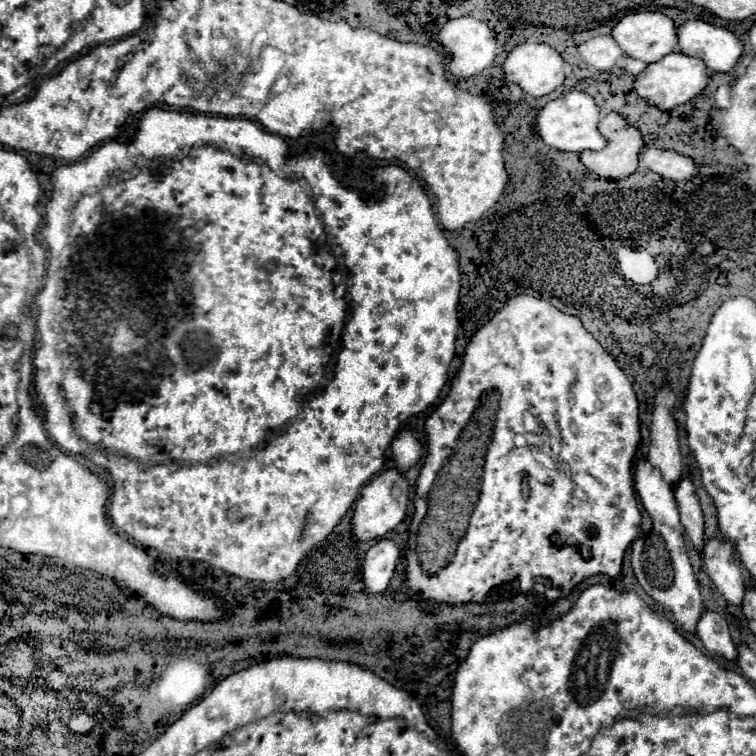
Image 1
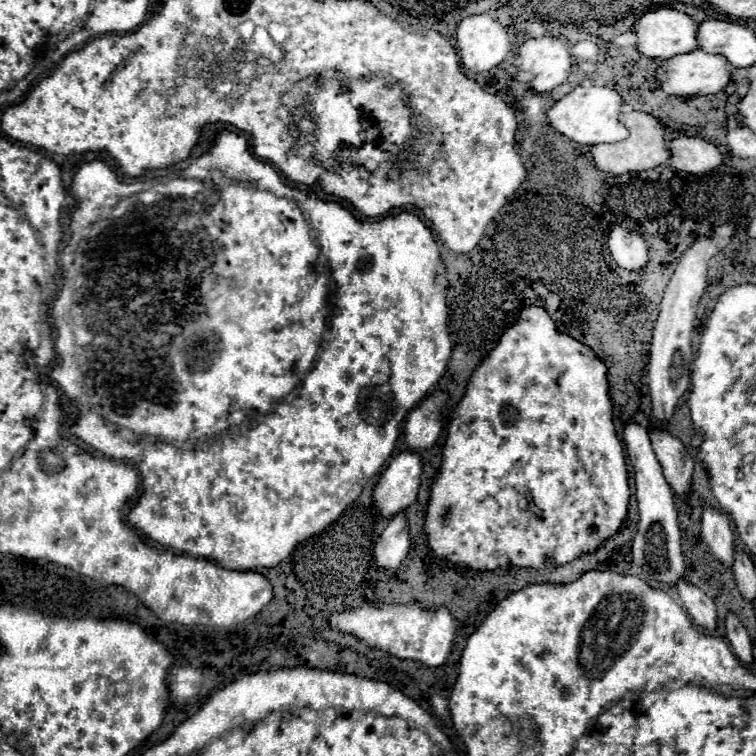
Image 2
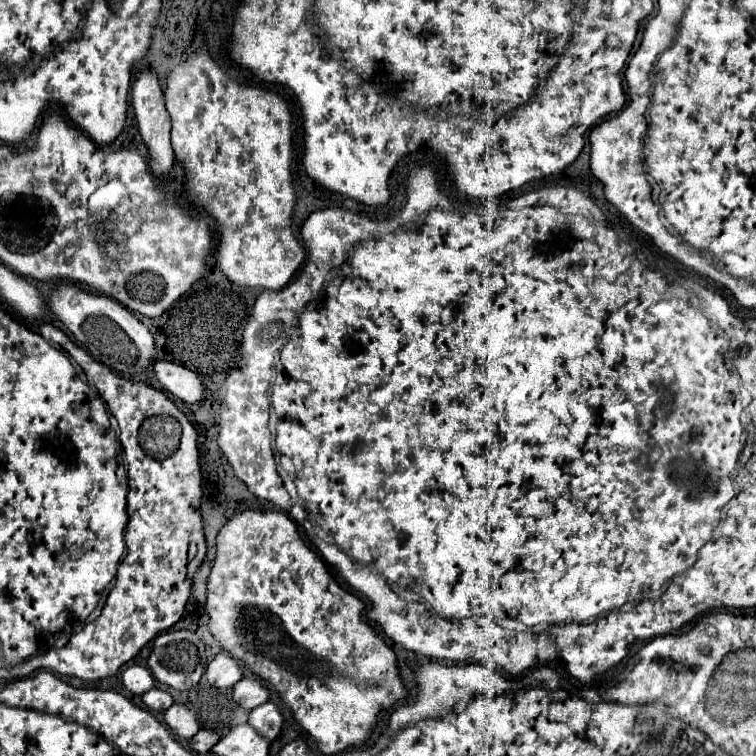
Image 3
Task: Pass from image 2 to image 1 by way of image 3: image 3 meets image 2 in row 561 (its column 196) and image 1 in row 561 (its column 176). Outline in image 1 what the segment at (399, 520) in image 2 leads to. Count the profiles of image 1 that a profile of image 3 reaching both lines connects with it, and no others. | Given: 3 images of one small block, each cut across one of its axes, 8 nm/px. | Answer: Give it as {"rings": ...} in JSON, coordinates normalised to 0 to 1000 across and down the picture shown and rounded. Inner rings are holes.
{"rings":[[[505,712],[497,717],[481,738],[481,775],[484,783],[500,786],[508,783],[519,767],[524,754],[524,743],[529,741],[529,725],[521,714]]]}

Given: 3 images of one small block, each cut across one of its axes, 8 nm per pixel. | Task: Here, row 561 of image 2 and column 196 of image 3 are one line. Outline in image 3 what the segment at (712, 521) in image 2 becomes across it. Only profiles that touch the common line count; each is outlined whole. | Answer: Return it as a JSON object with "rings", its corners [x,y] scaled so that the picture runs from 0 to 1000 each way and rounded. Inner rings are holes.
{"rings":[[[238,931],[225,934],[217,942],[217,952],[228,963],[228,968],[238,976],[254,976],[265,966],[259,947],[246,934],[238,934]]]}

